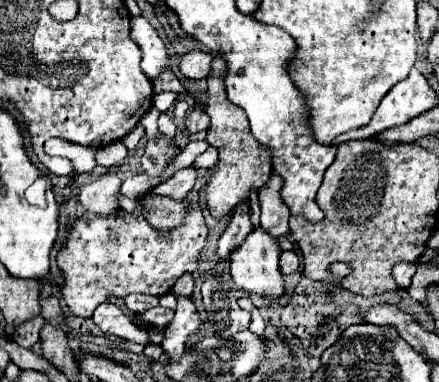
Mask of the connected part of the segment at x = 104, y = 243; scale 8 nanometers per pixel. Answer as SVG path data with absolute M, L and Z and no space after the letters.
M193 168L177 170L169 180L151 190L153 194L185 202L185 216L195 216L171 230L153 228L144 218L143 202L137 202L133 212L123 208L109 216L87 212L71 224L67 242L57 252L57 266L63 272L61 294L73 316L91 318L99 304L111 298L125 298L131 292L163 296L171 292L177 278L197 272L199 254L205 246L209 228L199 202L187 200L195 184L195 174Z

